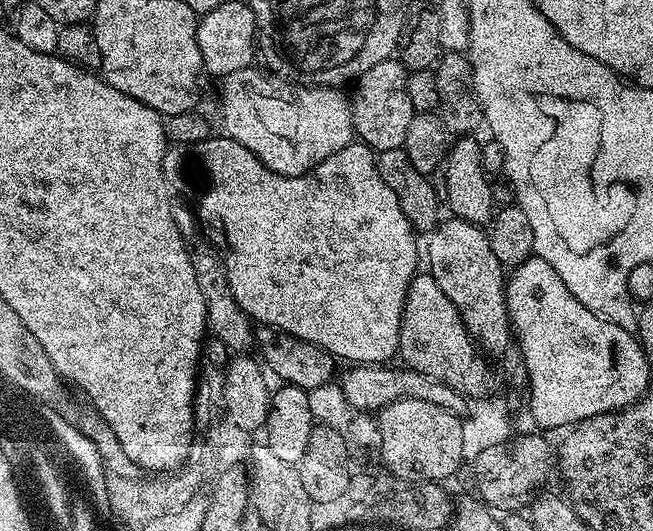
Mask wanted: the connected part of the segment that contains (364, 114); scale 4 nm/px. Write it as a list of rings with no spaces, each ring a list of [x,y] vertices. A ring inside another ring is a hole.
[[[399,59],[383,60],[378,62],[378,66],[370,66],[366,74],[359,76],[354,82],[353,88],[356,89],[350,92],[353,133],[377,154],[403,148],[406,142],[406,130],[410,130],[414,115],[408,89],[408,74],[408,69]]]

